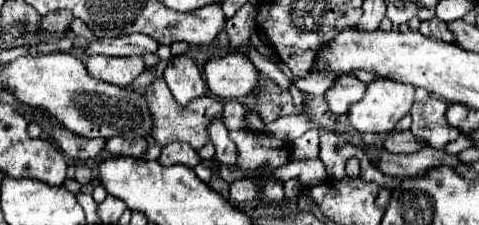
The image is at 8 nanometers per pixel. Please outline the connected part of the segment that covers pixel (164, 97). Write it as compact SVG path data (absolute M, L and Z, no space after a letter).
M157 80L151 86L147 86L147 94L145 98L149 100L149 108L153 108L153 116L155 116L155 132L153 138L165 146L171 142L187 142L191 144L195 150L199 150L201 146L205 146L209 142L209 124L219 118L223 120L223 102L213 98L213 96L203 96L193 100L189 106L181 106L175 102L173 94L169 92L165 80Z

